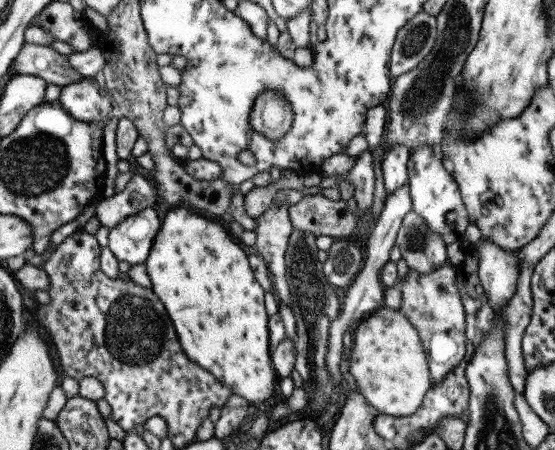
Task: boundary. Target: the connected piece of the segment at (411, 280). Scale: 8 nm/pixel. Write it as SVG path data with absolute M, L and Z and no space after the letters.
M445 261L426 274L408 269L399 285L401 304L398 311L404 314L418 333L432 383L439 383L465 356L464 311L455 280L455 266Z

